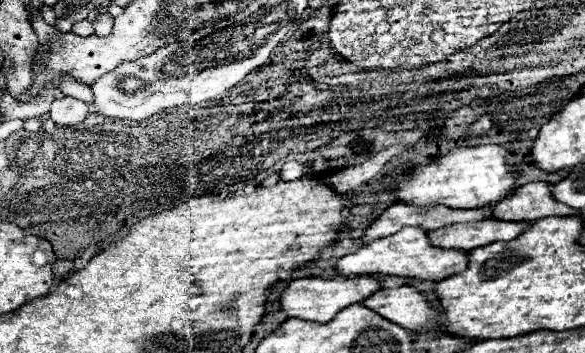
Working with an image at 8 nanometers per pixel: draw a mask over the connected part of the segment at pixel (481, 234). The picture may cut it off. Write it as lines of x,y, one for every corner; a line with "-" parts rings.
487,218
481,222
469,222
469,224
453,224
445,226
441,230
429,232
431,244
439,248
457,248
457,250
473,250
479,246
485,246
489,242
497,240
513,240
519,234
523,234
531,222
509,222
509,220
497,220

